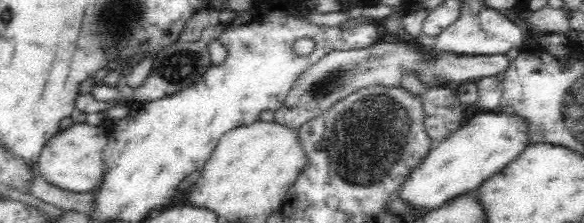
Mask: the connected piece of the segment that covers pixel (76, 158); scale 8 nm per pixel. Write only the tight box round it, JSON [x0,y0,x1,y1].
[31,121,109,193]

